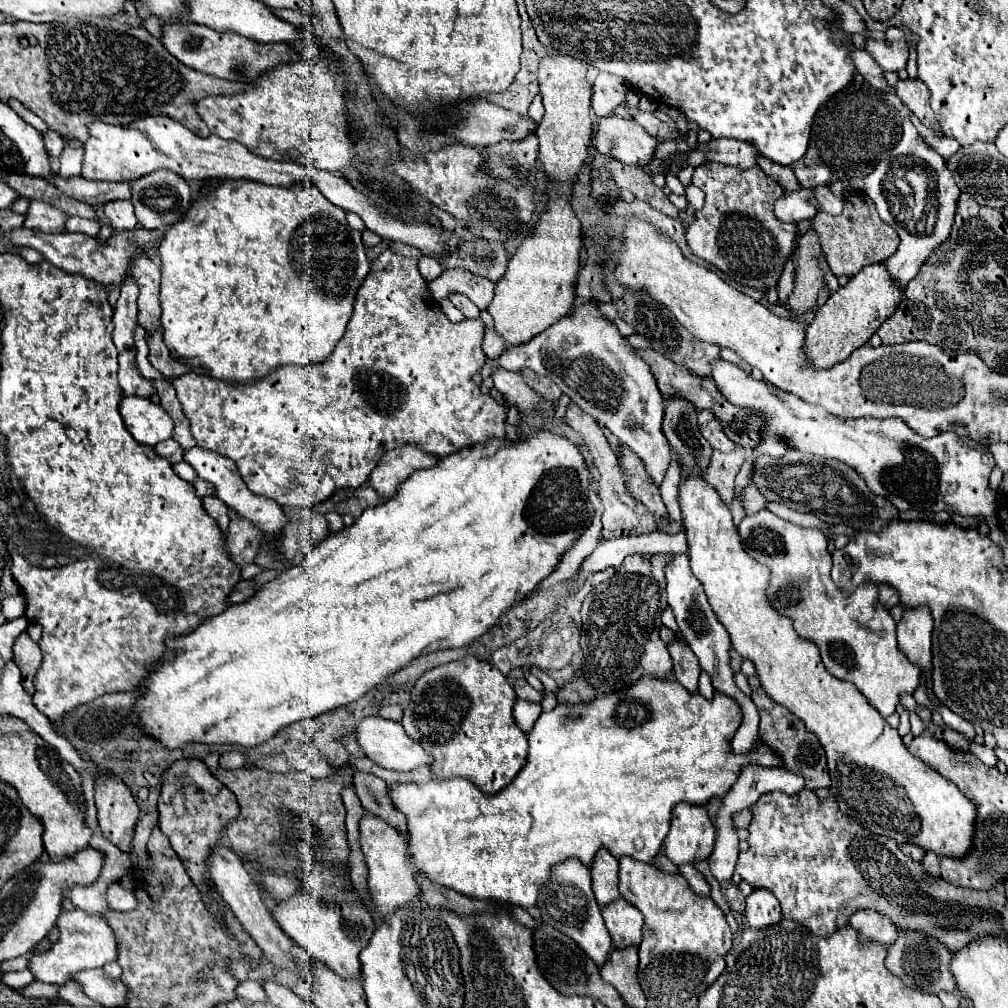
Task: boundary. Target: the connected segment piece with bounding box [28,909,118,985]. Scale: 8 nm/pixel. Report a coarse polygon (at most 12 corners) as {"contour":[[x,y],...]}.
{"contour":[[62,911],[58,941],[34,953],[38,981],[64,985],[118,957],[102,917]]}

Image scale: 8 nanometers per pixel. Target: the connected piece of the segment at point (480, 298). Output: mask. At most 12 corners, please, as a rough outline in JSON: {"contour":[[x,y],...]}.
{"contour":[[446,269],[428,289],[442,301],[462,293],[478,309],[492,301],[494,281]]}

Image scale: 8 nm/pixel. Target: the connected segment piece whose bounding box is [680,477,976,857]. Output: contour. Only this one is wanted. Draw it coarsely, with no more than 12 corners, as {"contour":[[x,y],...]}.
{"contour":[[700,477],[690,567],[764,691],[820,739],[840,811],[962,857],[976,807],[768,605]]}

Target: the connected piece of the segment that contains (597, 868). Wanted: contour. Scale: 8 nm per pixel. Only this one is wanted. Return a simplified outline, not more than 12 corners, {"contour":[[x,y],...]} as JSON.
{"contour":[[596,853],[592,889],[602,909],[620,897],[618,861]]}

